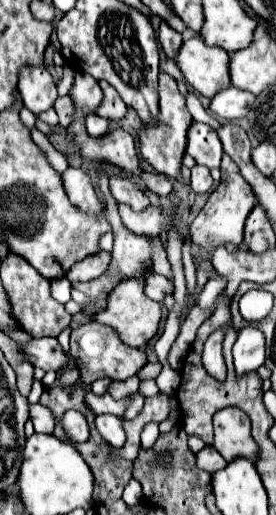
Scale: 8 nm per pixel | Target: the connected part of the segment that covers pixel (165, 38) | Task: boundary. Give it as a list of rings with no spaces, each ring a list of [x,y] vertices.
[[[162,22],[162,24],[160,24],[160,30],[158,30],[158,42],[162,44],[164,54],[166,54],[168,58],[176,58],[180,46],[182,46],[182,34]]]

